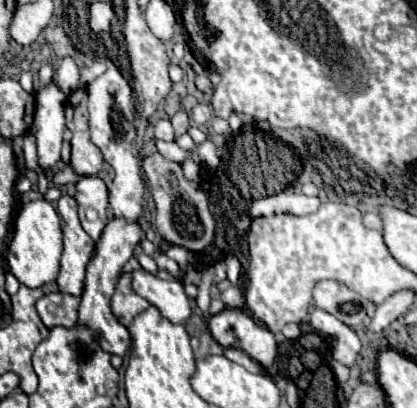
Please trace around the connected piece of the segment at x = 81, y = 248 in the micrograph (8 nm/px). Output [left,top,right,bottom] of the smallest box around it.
[56,194,94,296]

